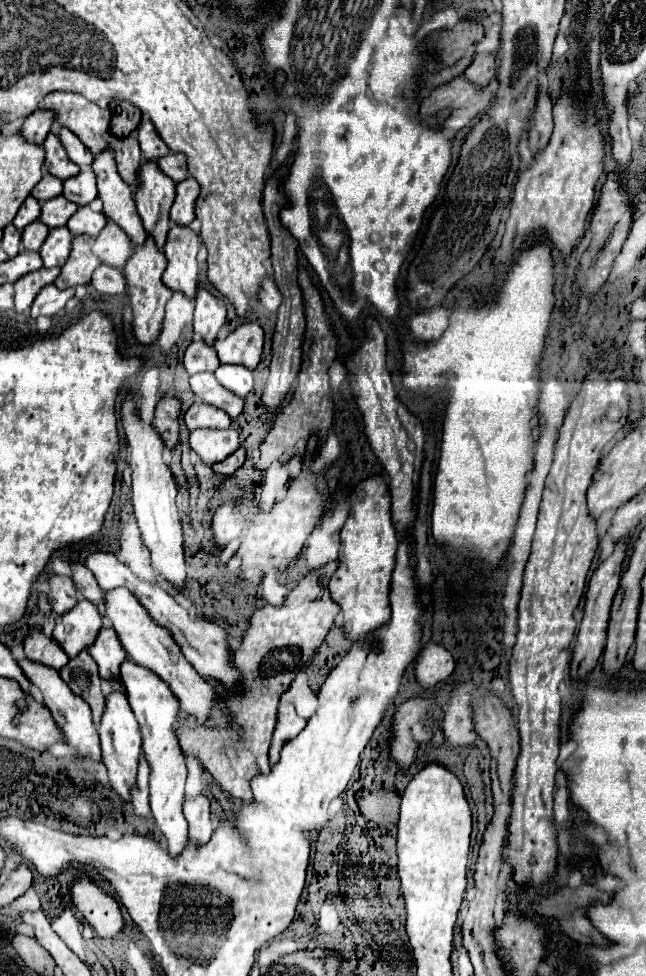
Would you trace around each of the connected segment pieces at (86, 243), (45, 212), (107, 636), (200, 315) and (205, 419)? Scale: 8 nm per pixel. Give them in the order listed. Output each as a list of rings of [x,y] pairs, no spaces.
[[[75,236],[71,256],[61,268],[61,274],[55,280],[57,288],[73,288],[79,284],[89,284],[93,270],[101,264],[101,260],[93,254],[93,242],[91,236]]]
[[[57,196],[57,198],[51,198],[49,202],[43,204],[39,220],[47,228],[61,228],[75,214],[75,210],[77,210],[75,204],[69,204],[69,200],[65,200],[63,196]]]
[[[103,626],[97,632],[95,642],[87,648],[87,652],[97,662],[101,678],[105,682],[109,682],[111,688],[121,688],[121,692],[123,692],[125,686],[117,676],[119,676],[119,666],[123,664],[123,660],[127,656],[125,656],[125,650],[121,648],[121,644],[117,644],[117,634],[113,632],[113,628]]]
[[[201,288],[195,298],[195,334],[199,334],[207,344],[213,344],[219,328],[225,324],[225,314],[225,304],[215,298],[207,288]]]
[[[193,404],[187,412],[185,412],[185,424],[189,430],[199,430],[199,428],[219,428],[219,430],[225,430],[231,426],[231,418],[213,408],[213,406],[207,406],[207,404]]]

